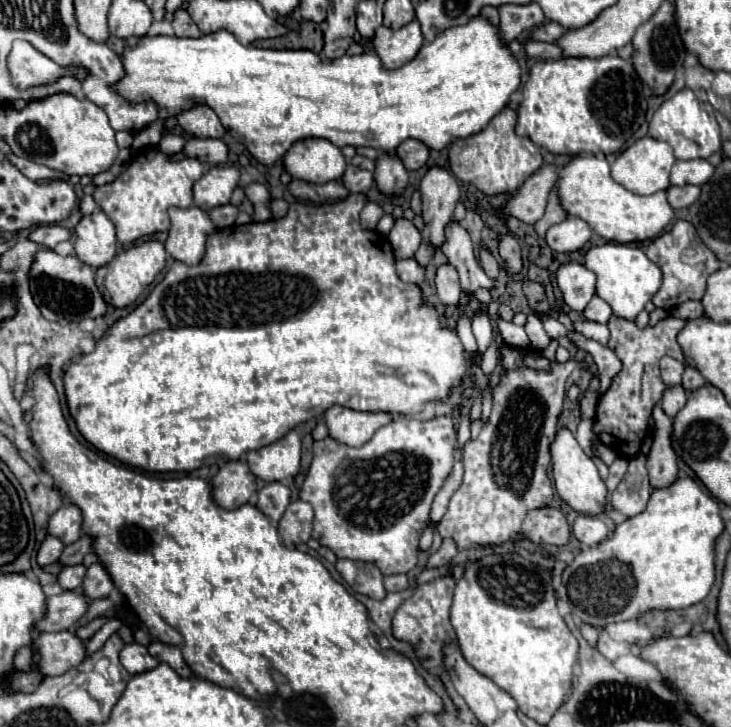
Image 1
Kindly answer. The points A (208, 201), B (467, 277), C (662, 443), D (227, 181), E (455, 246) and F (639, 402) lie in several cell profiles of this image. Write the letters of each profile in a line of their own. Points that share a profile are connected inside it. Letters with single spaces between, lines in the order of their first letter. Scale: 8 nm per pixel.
A D
B E
C
F

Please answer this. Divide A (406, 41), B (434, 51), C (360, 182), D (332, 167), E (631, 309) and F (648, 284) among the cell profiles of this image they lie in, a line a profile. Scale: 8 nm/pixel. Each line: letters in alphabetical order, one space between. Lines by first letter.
A
B
C
D
E F

